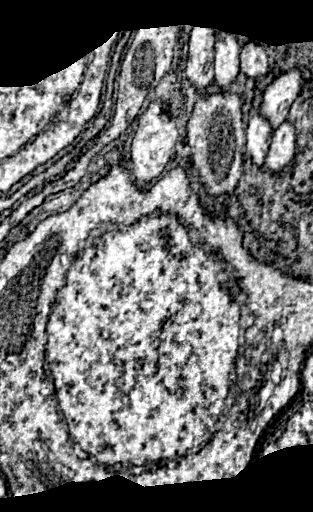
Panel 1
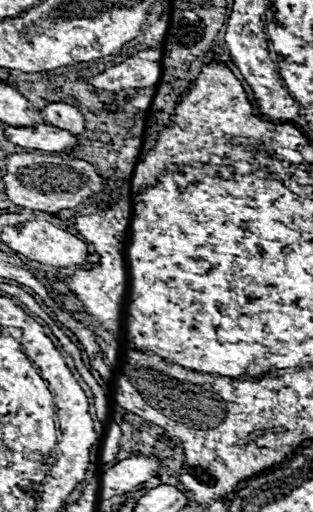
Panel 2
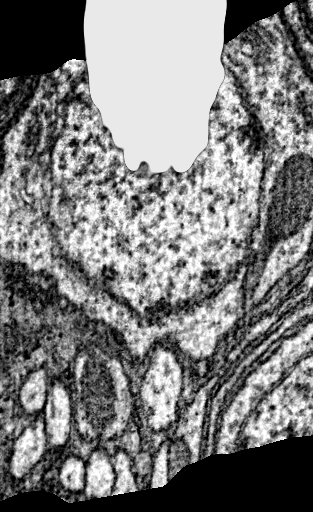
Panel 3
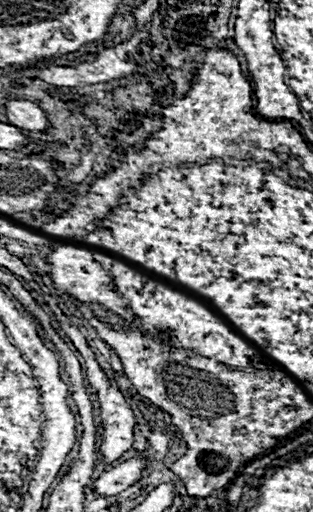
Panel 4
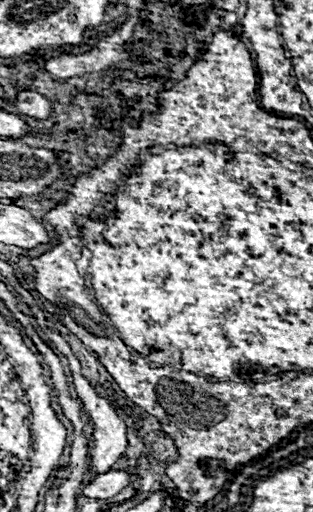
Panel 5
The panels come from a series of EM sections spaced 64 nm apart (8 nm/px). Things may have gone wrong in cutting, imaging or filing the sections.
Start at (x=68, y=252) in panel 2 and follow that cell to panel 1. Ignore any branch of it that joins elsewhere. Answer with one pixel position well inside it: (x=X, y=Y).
(x=156, y=134)

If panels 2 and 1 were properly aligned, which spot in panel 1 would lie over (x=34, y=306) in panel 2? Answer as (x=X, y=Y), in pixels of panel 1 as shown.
(x=94, y=126)

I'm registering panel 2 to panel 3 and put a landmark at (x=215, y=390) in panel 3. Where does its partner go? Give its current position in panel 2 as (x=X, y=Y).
(x=26, y=291)

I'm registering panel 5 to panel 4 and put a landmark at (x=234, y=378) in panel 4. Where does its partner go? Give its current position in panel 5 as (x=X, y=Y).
(x=225, y=390)

